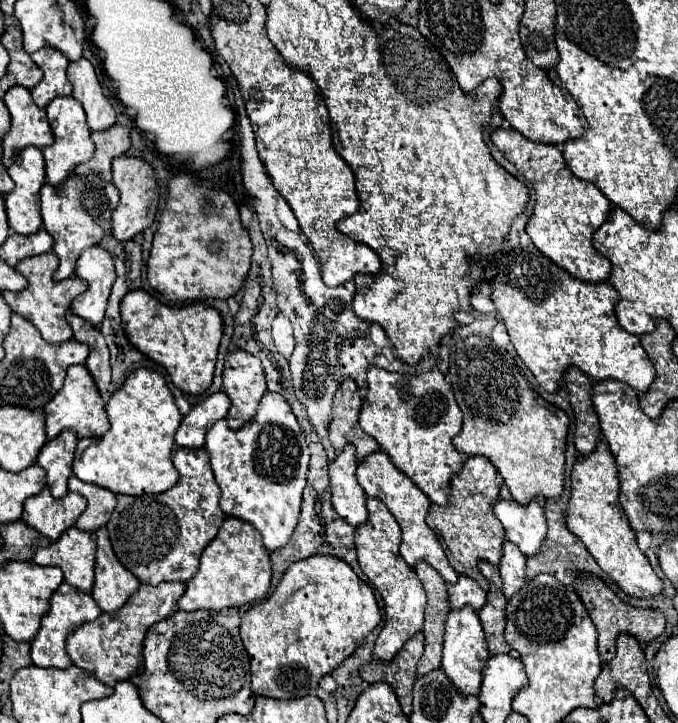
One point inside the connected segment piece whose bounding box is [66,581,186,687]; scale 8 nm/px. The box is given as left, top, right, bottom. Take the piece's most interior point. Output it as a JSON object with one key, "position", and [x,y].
{"position":[112,650]}

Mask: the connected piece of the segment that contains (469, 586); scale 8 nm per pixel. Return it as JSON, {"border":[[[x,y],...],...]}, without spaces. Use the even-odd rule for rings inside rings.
{"border":[[[458,575],[458,581],[454,585],[448,583],[448,601],[450,609],[472,605],[478,611],[486,603],[486,591],[474,579]]]}

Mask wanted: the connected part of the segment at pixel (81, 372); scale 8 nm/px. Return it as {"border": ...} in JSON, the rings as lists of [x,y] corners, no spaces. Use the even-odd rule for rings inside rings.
{"border":[[[84,365],[68,367],[64,387],[60,389],[60,393],[56,393],[56,397],[52,401],[46,403],[44,413],[46,413],[48,439],[58,437],[58,433],[62,433],[66,429],[76,431],[78,437],[90,437],[90,435],[102,437],[110,429],[110,423],[106,417],[106,403],[100,397],[100,391],[98,391],[94,379],[90,377],[90,371]]]}

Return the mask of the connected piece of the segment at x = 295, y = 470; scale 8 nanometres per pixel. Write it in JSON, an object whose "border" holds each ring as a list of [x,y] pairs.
{"border":[[[266,391],[258,409],[266,411],[266,425],[252,419],[240,429],[230,429],[226,419],[220,419],[206,433],[206,449],[222,489],[222,511],[252,523],[260,531],[264,547],[274,551],[290,541],[298,523],[310,451],[290,405],[280,393]]]}

